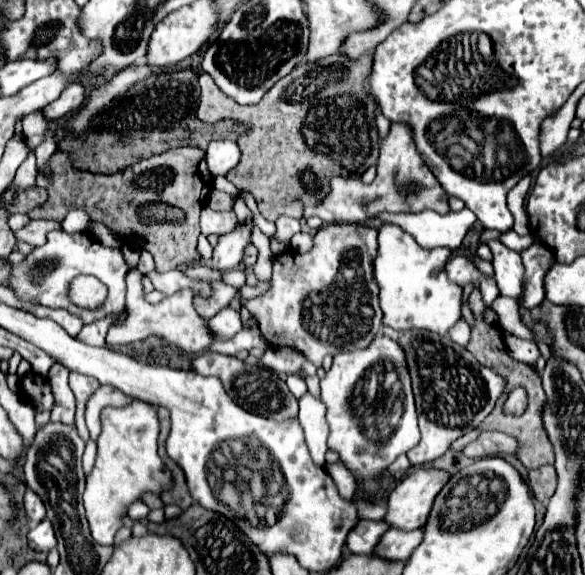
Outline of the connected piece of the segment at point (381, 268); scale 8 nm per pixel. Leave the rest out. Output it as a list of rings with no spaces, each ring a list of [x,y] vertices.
[[[384,222],[378,228],[378,254],[374,258],[374,278],[380,288],[380,308],[384,312],[382,324],[396,332],[430,330],[446,336],[448,330],[462,318],[462,286],[446,276],[446,262],[452,250],[434,248],[424,250],[398,224]]]

